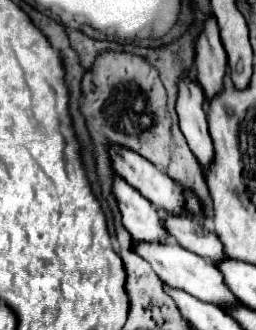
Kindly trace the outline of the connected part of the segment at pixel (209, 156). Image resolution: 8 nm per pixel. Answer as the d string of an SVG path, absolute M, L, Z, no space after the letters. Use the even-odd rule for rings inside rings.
M180 78L180 96L176 106L180 116L180 130L186 136L188 146L202 168L202 176L208 174L208 168L214 162L214 146L208 134L204 102L206 98L202 88L198 88L198 82L190 78Z

